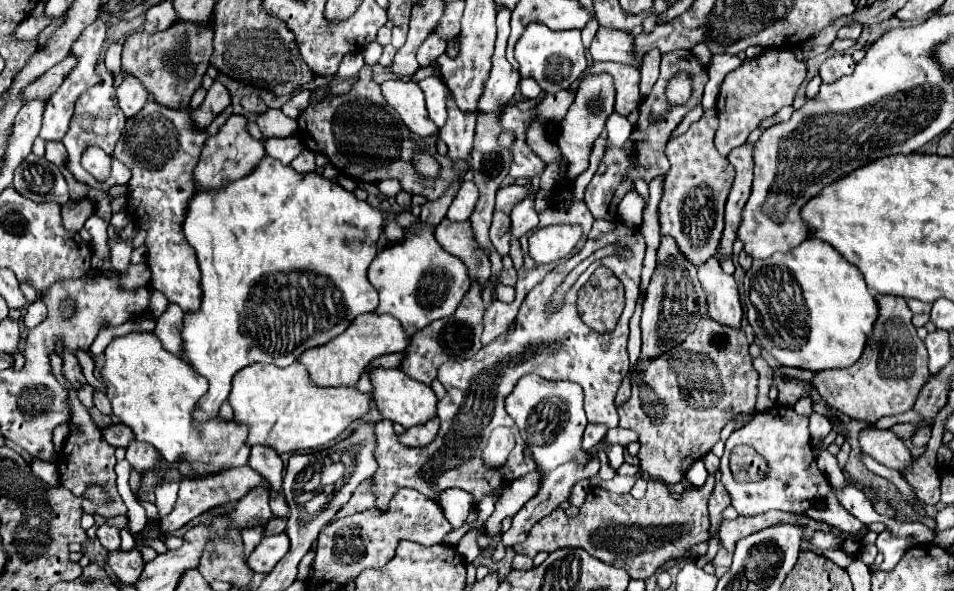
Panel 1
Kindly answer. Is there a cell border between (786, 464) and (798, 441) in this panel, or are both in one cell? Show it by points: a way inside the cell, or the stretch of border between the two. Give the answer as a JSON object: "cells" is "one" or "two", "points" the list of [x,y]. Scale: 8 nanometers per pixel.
{"cells":"one","points":[[793,464]]}

